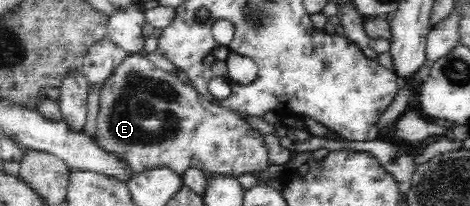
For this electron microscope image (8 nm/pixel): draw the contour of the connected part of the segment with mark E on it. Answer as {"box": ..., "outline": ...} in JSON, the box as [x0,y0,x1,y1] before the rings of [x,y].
{"box":[96,55,271,179],"outline":[[[127,55],[107,82],[103,82],[100,96],[96,116],[97,143],[103,150],[117,155],[130,168],[132,178],[156,167],[166,167],[182,179],[189,168],[201,170],[209,177],[217,174],[238,178],[256,171],[267,171],[271,166],[262,135],[245,119],[230,109],[208,102],[183,76],[171,76],[143,55]]]}

